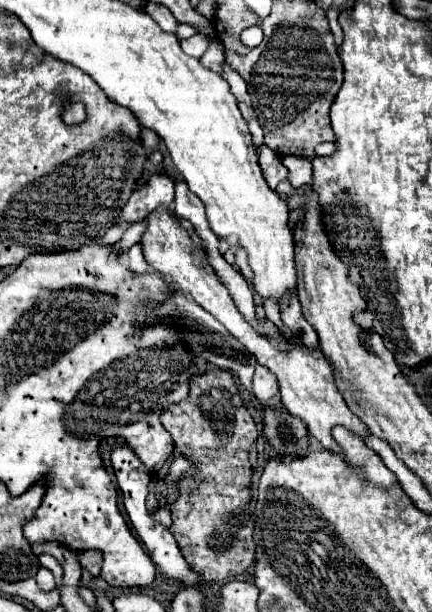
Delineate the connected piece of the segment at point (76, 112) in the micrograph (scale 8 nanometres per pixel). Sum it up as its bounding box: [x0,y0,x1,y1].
[61,103,85,125]

